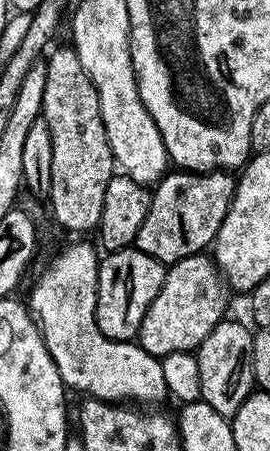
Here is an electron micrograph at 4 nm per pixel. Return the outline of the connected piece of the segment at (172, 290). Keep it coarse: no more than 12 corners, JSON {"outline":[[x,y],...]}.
{"outline":[[210,254],[166,268],[139,326],[160,357],[194,352],[224,322],[229,288]]}

